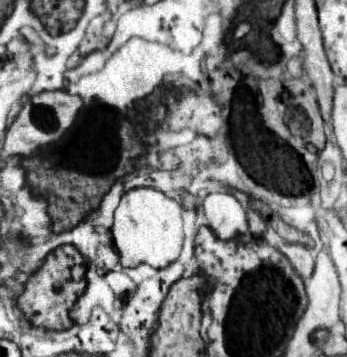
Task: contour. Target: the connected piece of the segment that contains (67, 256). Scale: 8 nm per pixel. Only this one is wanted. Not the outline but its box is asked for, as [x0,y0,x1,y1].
[18,245,88,329]

